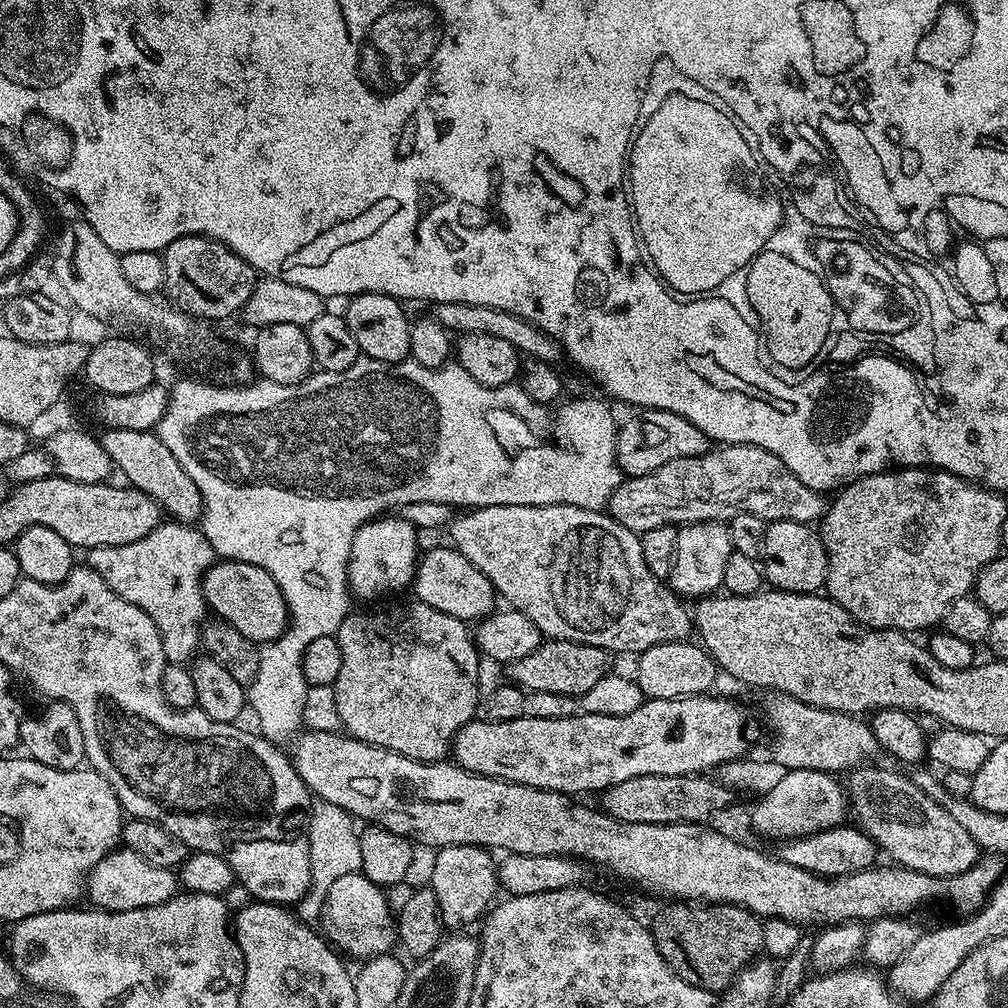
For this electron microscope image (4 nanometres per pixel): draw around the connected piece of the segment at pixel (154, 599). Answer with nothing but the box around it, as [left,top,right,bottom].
[86,522,217,665]

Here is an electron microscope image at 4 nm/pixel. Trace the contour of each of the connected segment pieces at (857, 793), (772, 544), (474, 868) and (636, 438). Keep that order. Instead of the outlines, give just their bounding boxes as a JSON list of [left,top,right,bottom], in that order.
[[846,766,982,878],[762,520,828,593],[430,844,498,930],[616,408,710,477]]

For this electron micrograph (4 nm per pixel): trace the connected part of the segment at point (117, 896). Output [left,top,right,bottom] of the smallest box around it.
[86,846,178,912]

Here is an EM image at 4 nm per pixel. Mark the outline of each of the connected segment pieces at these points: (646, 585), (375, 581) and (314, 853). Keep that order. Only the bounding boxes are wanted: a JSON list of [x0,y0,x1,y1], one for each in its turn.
[[451,506,694,654],[346,514,418,600],[298,802,362,926]]

